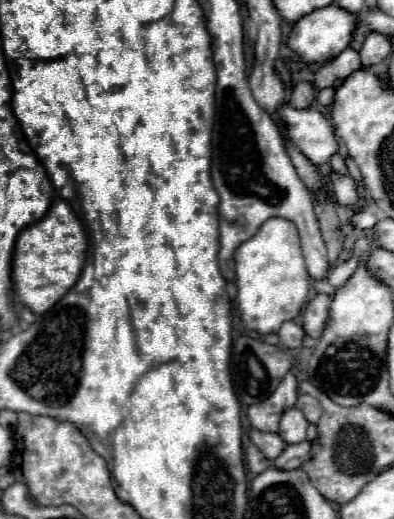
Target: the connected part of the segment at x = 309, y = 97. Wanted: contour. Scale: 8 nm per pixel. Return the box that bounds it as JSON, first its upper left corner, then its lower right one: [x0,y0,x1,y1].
[289,82,315,108]

